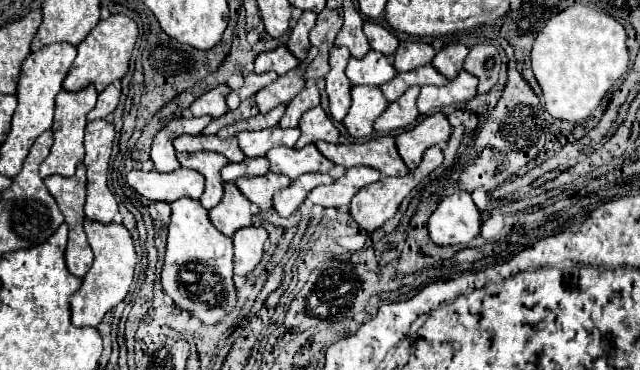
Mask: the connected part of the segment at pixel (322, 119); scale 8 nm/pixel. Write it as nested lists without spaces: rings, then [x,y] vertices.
[[[315,106],[315,108],[307,110],[307,114],[303,114],[303,118],[299,122],[299,130],[301,130],[301,138],[297,142],[297,148],[315,144],[319,140],[339,144],[339,130],[335,128],[329,114],[321,106]]]

